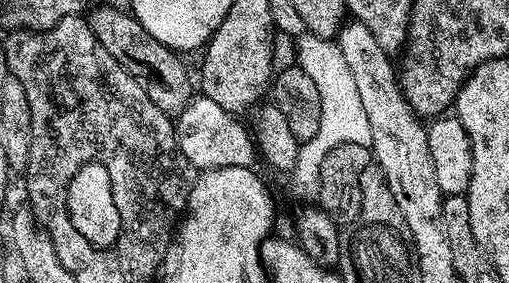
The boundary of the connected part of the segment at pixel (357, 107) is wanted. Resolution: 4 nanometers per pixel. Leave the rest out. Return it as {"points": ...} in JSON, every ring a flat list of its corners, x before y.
{"points":[[304,32,298,35,295,46,297,65,312,78,321,96,321,128,317,128,317,136,313,136,313,140,300,145,297,164,289,171,292,188,301,197,307,198,310,194,312,197,319,193,319,165,323,157,337,144,370,147,373,132,369,132,369,116,365,116,365,108,361,108,357,84,353,84,349,64,345,64,345,56,338,41]]}

